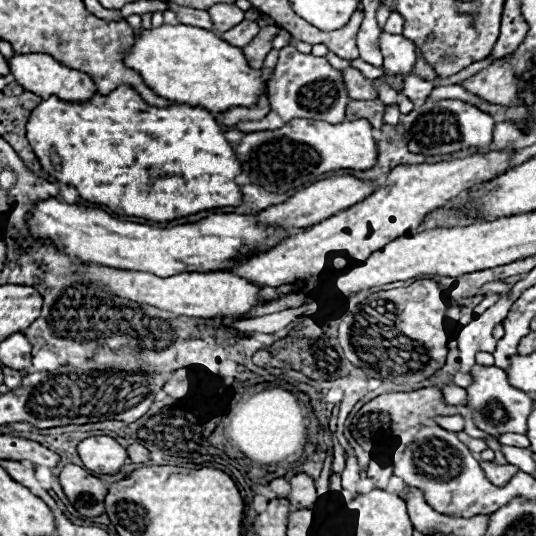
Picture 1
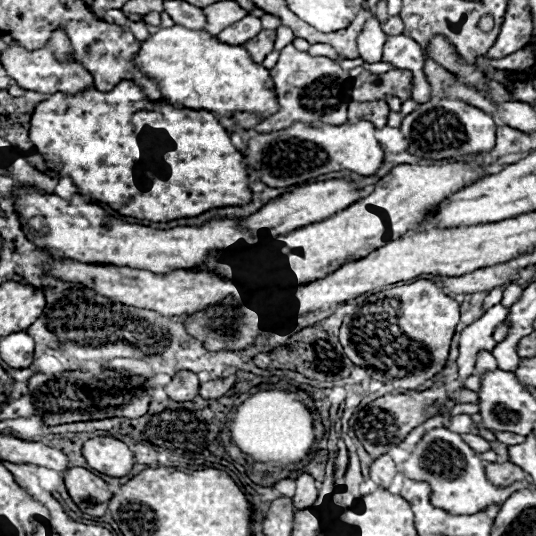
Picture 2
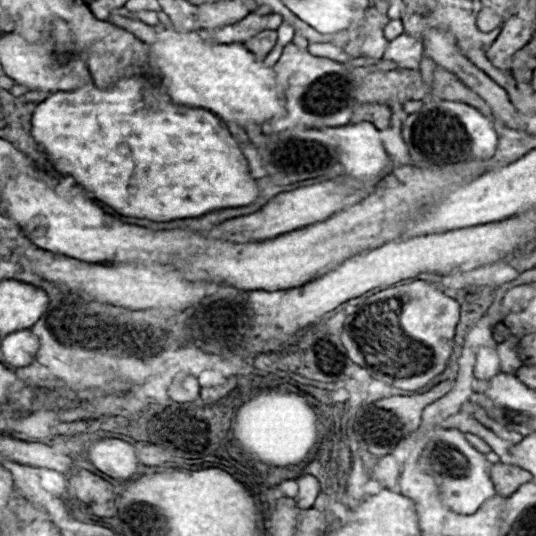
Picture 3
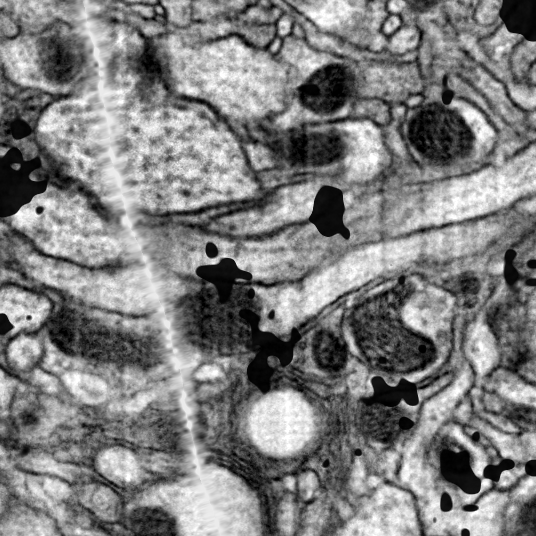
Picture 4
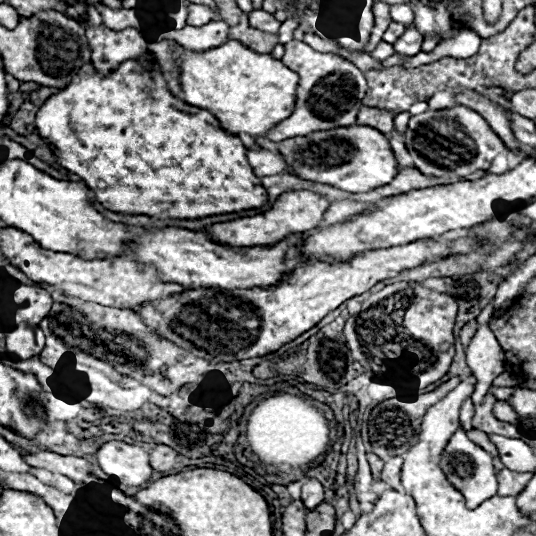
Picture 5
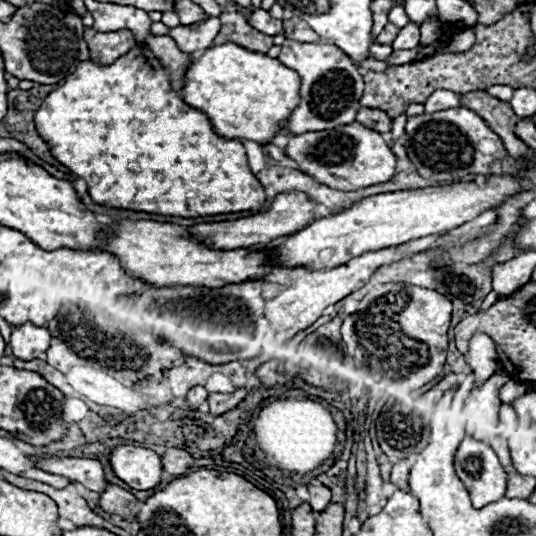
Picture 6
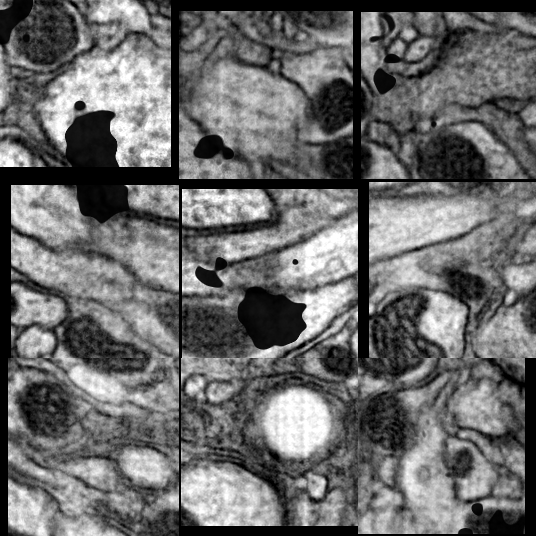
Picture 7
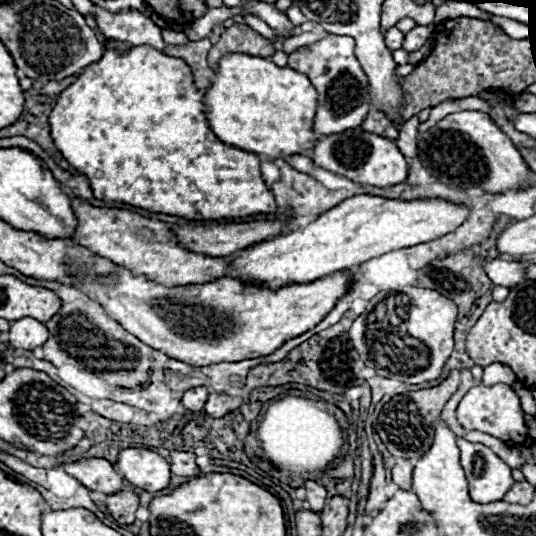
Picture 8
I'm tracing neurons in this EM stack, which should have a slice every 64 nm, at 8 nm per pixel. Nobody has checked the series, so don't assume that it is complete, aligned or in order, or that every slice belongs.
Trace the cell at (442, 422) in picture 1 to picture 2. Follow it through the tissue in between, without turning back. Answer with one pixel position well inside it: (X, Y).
(462, 424)

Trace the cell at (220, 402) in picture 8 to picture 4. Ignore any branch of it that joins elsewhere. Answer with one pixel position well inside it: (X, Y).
(207, 391)

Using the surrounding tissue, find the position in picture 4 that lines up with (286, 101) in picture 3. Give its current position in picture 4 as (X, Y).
(284, 95)

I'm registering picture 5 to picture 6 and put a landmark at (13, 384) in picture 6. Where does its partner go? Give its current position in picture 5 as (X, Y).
(8, 383)

